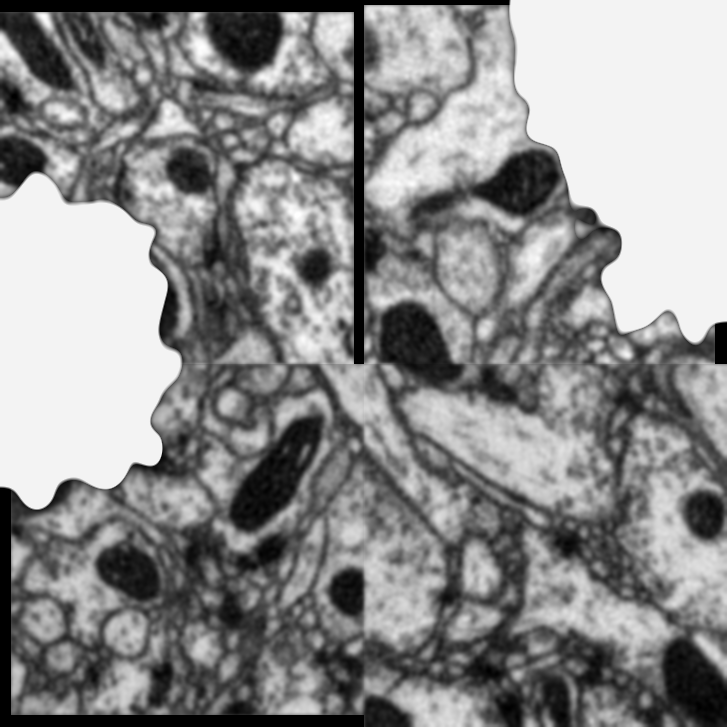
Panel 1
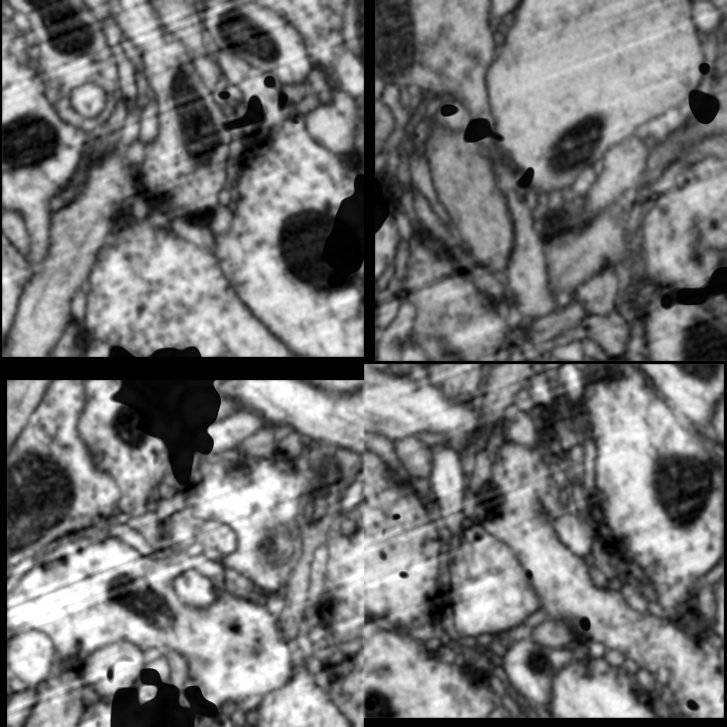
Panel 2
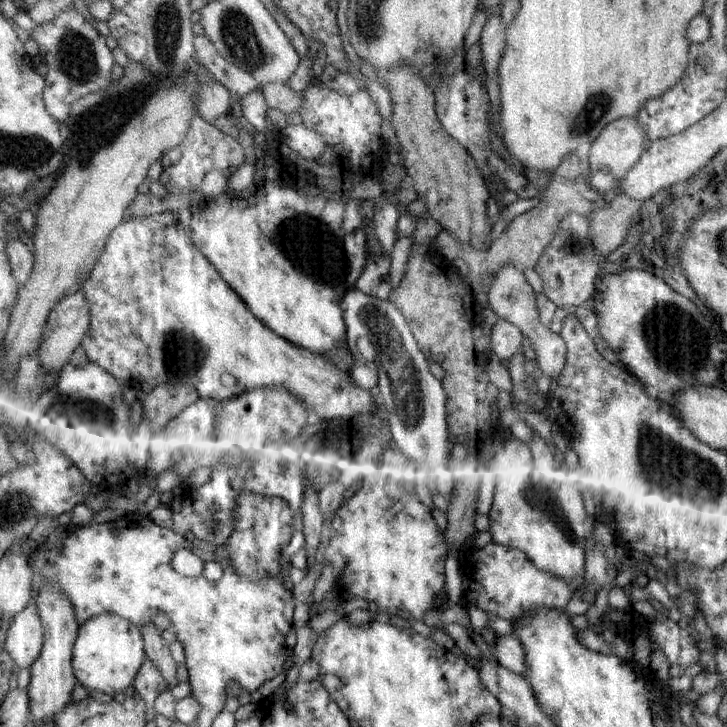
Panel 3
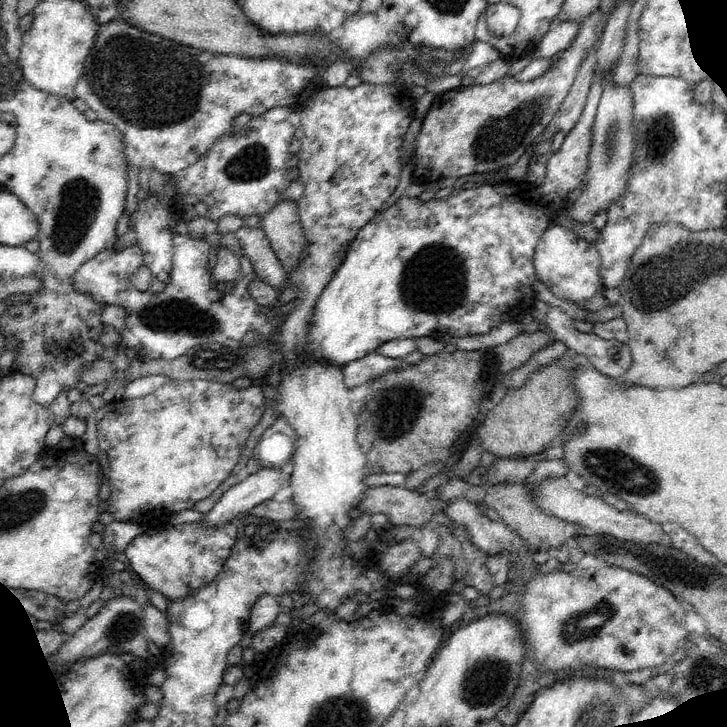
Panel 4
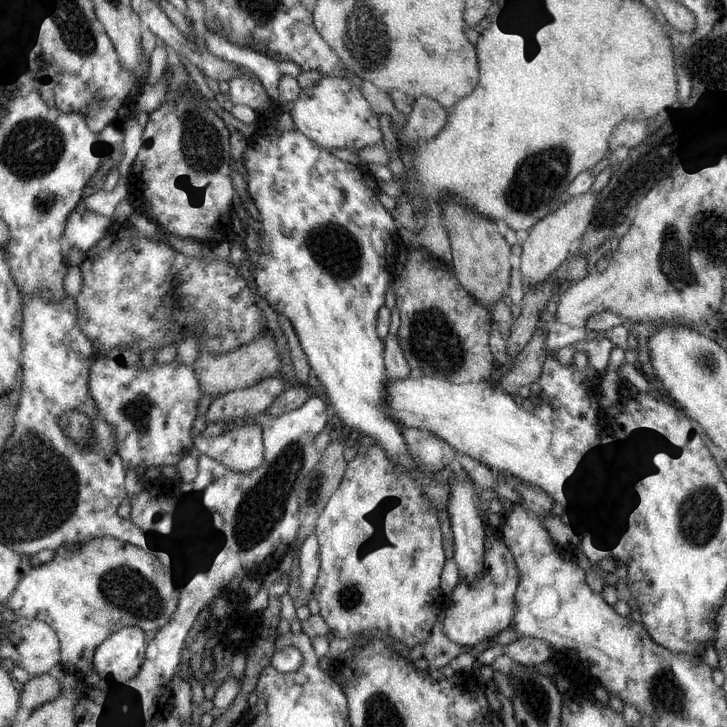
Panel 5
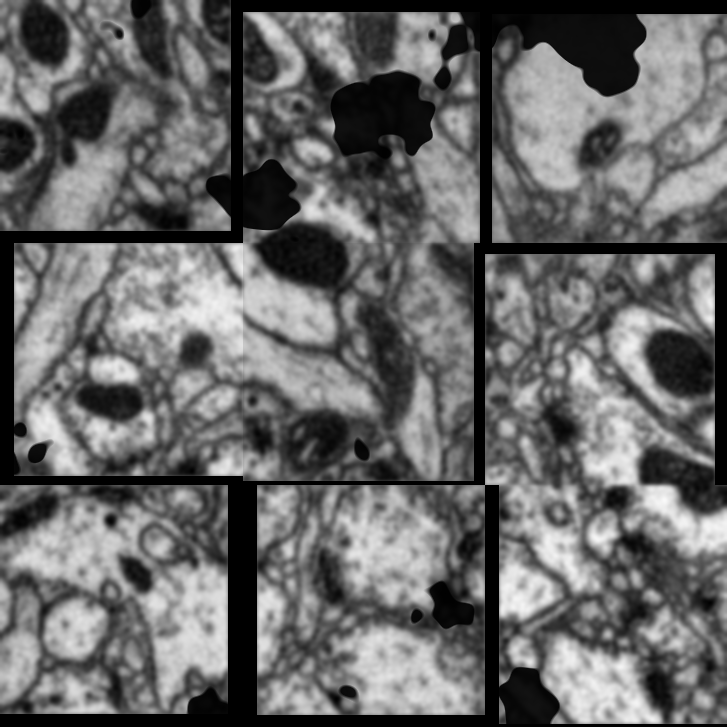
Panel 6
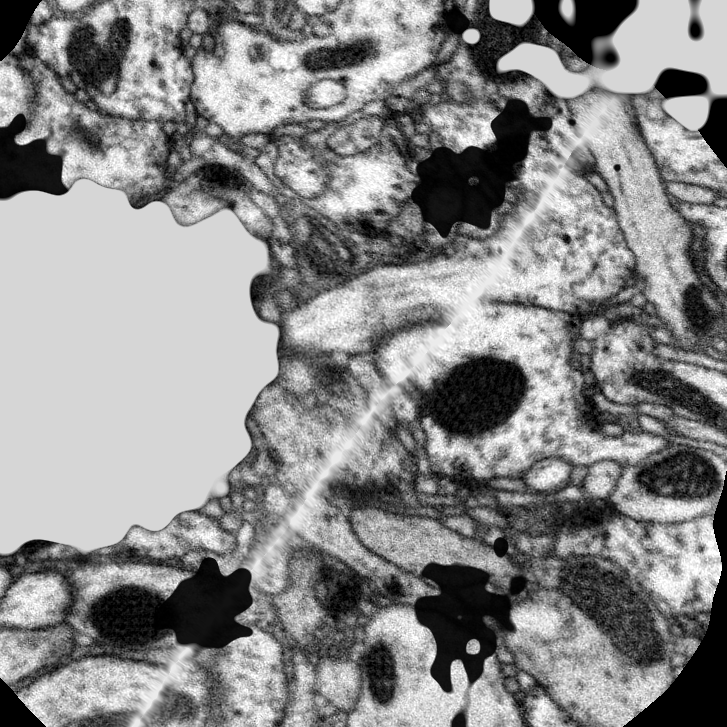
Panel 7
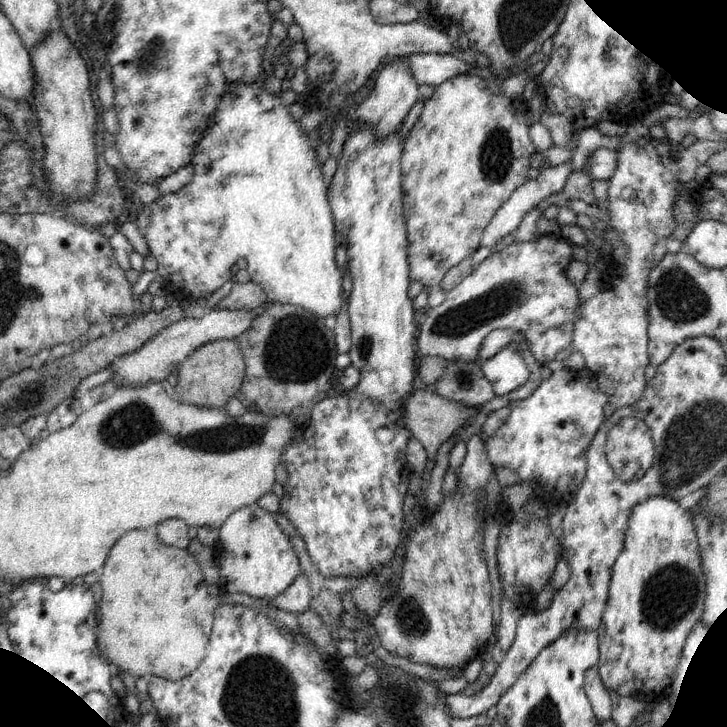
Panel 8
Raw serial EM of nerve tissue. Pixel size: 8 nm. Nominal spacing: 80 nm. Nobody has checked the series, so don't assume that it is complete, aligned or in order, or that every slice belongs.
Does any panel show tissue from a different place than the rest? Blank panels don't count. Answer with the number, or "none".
none

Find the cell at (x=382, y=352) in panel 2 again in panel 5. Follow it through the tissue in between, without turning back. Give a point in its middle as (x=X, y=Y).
(x=396, y=366)

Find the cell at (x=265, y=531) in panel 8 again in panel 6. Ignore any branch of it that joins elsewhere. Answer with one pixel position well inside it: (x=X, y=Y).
(x=311, y=150)

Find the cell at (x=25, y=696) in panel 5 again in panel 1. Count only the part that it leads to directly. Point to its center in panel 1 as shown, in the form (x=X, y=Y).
(x=60, y=660)

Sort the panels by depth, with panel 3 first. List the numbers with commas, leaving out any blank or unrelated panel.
3, 6, 7, 2, 4, 5, 1, 8

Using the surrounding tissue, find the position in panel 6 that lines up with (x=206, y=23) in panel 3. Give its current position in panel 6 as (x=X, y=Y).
(x=197, y=8)

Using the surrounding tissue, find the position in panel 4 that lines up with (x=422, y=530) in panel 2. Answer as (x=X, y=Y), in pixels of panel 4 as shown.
(x=209, y=477)

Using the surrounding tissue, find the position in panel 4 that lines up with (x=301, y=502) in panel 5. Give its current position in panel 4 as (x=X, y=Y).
(x=191, y=354)

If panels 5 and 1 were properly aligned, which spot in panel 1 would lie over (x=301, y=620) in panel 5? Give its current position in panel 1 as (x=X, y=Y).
(x=294, y=613)

